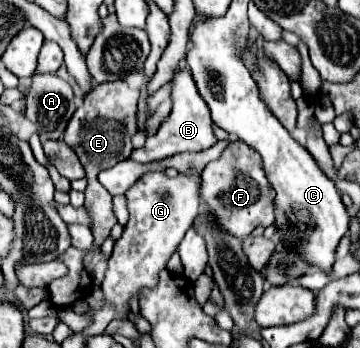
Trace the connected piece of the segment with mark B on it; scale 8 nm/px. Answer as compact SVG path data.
M186 67L174 69L170 87L172 87L172 111L170 111L168 119L160 125L160 133L156 133L154 137L148 137L146 147L132 151L130 159L134 159L136 163L150 163L150 161L164 159L164 157L170 157L170 155L176 155L182 151L202 151L202 149L212 147L218 141L212 133L212 119L210 119L208 105L198 95L194 79Z

